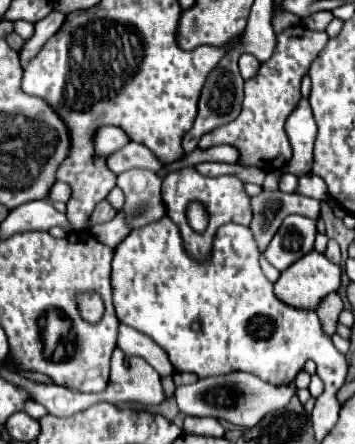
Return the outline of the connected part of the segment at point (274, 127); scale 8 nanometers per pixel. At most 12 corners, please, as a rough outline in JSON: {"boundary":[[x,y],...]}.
{"boundary":[[302,25],[244,85],[242,113],[198,141],[232,145],[240,165],[284,167],[284,121],[328,43]]}

